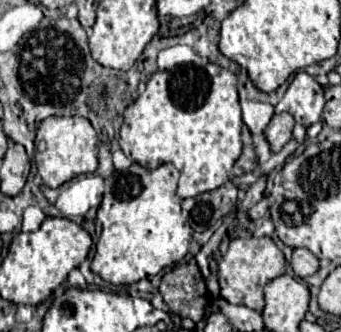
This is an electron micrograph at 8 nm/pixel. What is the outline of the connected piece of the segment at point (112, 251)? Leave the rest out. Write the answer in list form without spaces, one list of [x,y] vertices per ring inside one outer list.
[[[132,163],[124,171],[114,171],[106,179],[106,191],[102,205],[98,207],[96,217],[96,255],[92,261],[92,273],[100,275],[104,281],[114,285],[130,285],[144,277],[154,277],[160,269],[170,267],[178,263],[190,247],[192,229],[188,226],[190,214],[180,209],[182,199],[176,195],[178,185],[178,169],[172,163],[164,163],[158,169],[150,171],[140,167],[138,163]]]

